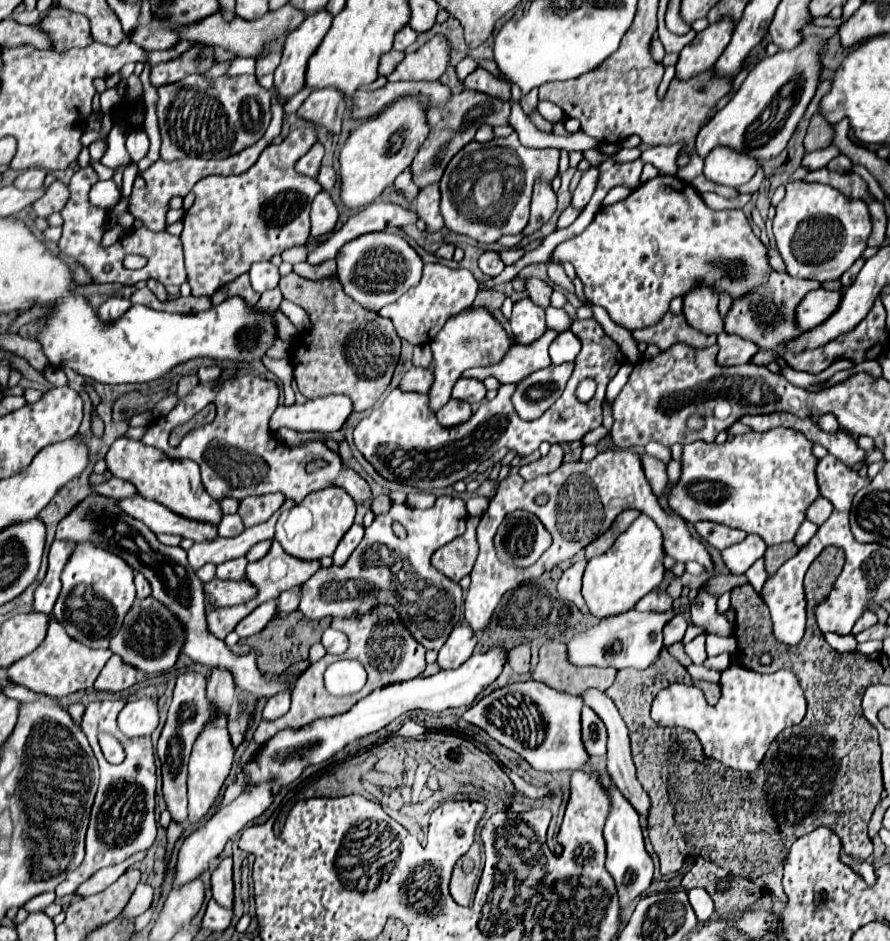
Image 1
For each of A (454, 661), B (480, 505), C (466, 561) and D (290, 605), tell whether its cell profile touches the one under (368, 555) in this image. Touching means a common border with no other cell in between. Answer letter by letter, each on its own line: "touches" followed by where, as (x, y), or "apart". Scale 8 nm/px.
A: touches (448, 636)
B: touches (466, 508)
C: touches (441, 546)
D: touches (298, 597)

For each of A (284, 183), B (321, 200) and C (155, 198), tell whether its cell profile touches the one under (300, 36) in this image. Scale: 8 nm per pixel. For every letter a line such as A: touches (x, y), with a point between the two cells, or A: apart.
A: apart
B: apart
C: touches (277, 96)

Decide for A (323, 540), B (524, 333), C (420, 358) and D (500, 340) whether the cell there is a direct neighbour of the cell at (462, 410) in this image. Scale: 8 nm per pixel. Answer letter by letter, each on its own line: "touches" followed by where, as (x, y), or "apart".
A: apart
B: apart
C: apart
D: touches (444, 404)

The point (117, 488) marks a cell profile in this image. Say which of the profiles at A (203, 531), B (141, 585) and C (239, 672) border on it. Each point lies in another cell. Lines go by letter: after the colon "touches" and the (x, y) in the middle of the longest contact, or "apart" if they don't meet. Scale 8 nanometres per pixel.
A: touches (128, 497)
B: apart
C: touches (106, 495)

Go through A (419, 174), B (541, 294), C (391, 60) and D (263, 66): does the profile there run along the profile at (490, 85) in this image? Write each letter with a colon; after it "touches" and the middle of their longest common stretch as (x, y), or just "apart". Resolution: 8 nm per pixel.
A: touches (486, 92)
B: apart
C: apart
D: apart

